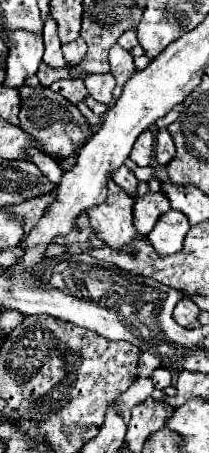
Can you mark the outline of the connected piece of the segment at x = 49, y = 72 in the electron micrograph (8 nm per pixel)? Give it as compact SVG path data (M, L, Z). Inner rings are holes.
M40 64L36 76L38 76L38 80L40 80L42 86L50 86L56 80L68 78L70 76L70 70L68 68L62 68L62 72L54 72L54 68L46 68L46 64Z

